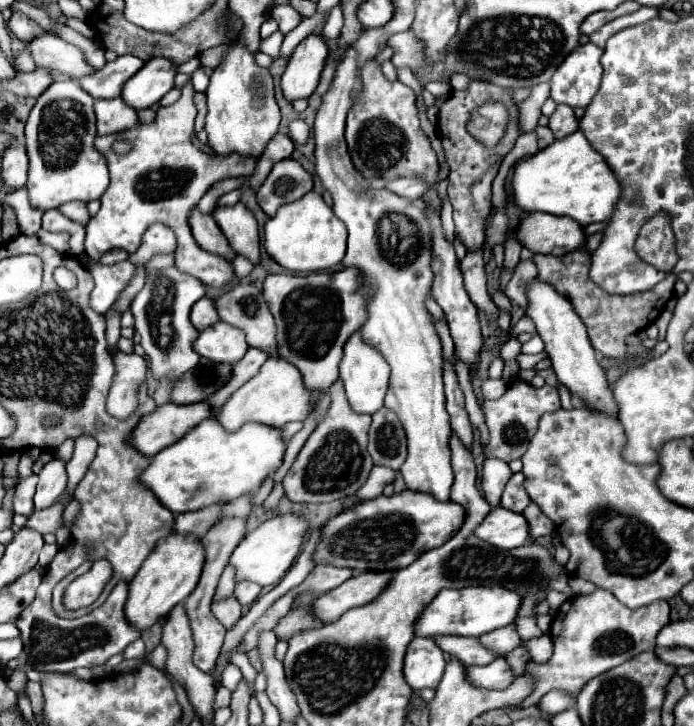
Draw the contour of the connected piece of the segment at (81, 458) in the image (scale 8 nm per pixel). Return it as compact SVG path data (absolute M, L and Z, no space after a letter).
M78 437L76 439L76 449L74 449L74 455L72 459L66 463L66 471L68 471L68 487L66 487L66 495L68 499L74 497L74 489L76 485L82 481L90 461L94 459L94 453L96 453L96 441L92 437Z

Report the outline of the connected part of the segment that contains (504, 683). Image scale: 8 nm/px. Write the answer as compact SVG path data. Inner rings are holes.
M494 659L490 665L482 667L468 665L466 673L470 683L474 683L480 689L506 689L514 681L512 671L504 659Z

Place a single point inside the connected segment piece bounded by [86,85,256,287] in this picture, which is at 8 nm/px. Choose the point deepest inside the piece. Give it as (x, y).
(161, 180)

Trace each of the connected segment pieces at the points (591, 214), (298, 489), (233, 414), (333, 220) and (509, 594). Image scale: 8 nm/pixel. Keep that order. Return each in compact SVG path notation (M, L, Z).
M582 131L556 139L550 147L516 163L510 179L510 191L514 203L522 211L544 211L558 217L568 215L584 227L596 221L608 221L622 197L620 179L614 175L604 157L588 143Z
M340 379L330 387L330 397L332 397L332 405L328 413L312 431L312 435L300 449L296 461L292 463L290 471L282 481L284 495L290 501L296 503L326 503L336 499L342 501L354 495L364 485L366 477L370 475L370 469L374 467L366 451L370 415L356 413L348 405Z
M270 357L270 361L266 361L250 381L246 381L240 389L236 389L230 395L230 399L218 413L218 419L228 431L230 429L234 431L248 421L258 421L272 427L284 427L290 421L304 421L310 415L314 403L316 397L312 395L310 389L306 389L298 369L282 357Z
M316 191L306 193L302 199L282 205L274 217L264 225L264 249L284 269L296 273L324 271L342 263L346 255L346 225L332 213Z
M500 585L490 587L464 587L464 589L442 589L434 601L424 609L422 617L416 621L418 637L438 637L438 635L458 635L458 633L490 633L494 629L510 625L520 611L522 595Z

